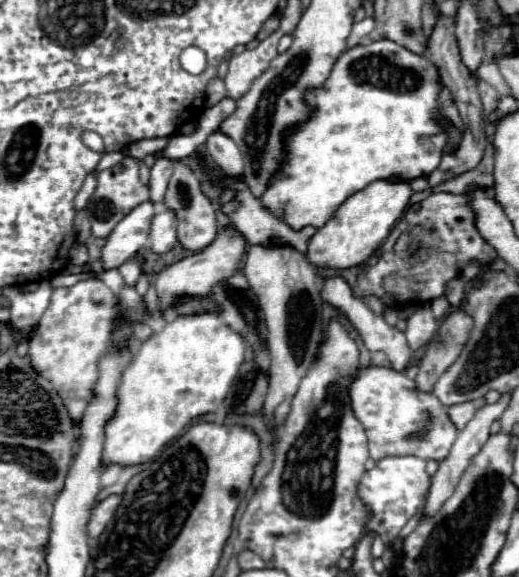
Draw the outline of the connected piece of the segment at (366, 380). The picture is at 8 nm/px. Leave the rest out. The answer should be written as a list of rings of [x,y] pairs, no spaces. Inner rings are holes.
[[[362,368],[350,386],[350,398],[356,418],[364,424],[372,460],[386,456],[418,456],[424,460],[444,460],[456,440],[456,426],[448,418],[448,408],[430,392],[402,384],[404,374],[392,368]]]

